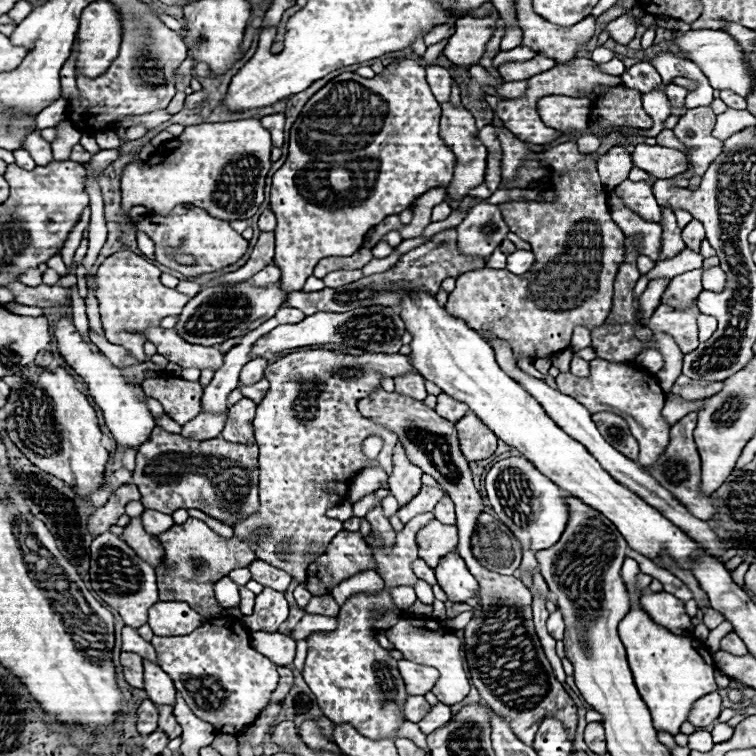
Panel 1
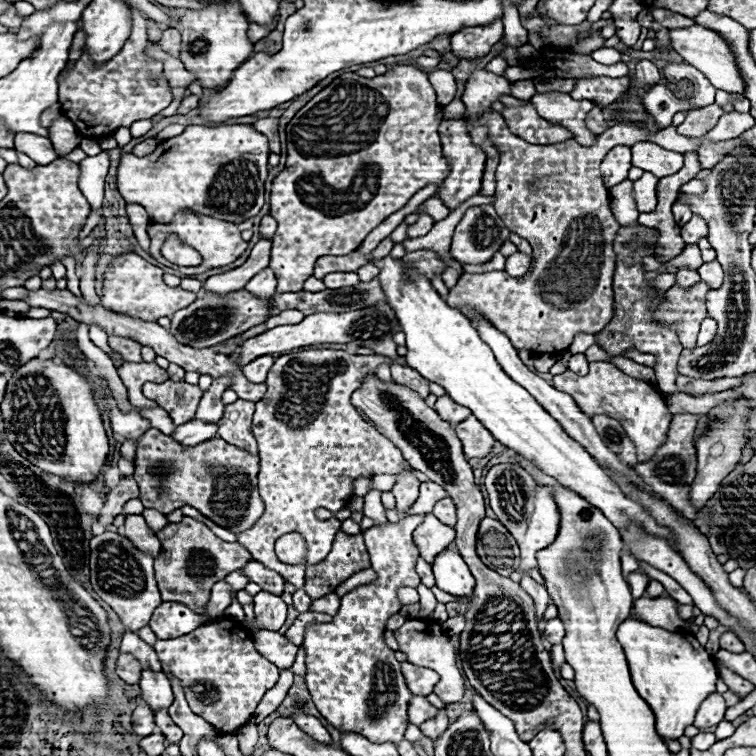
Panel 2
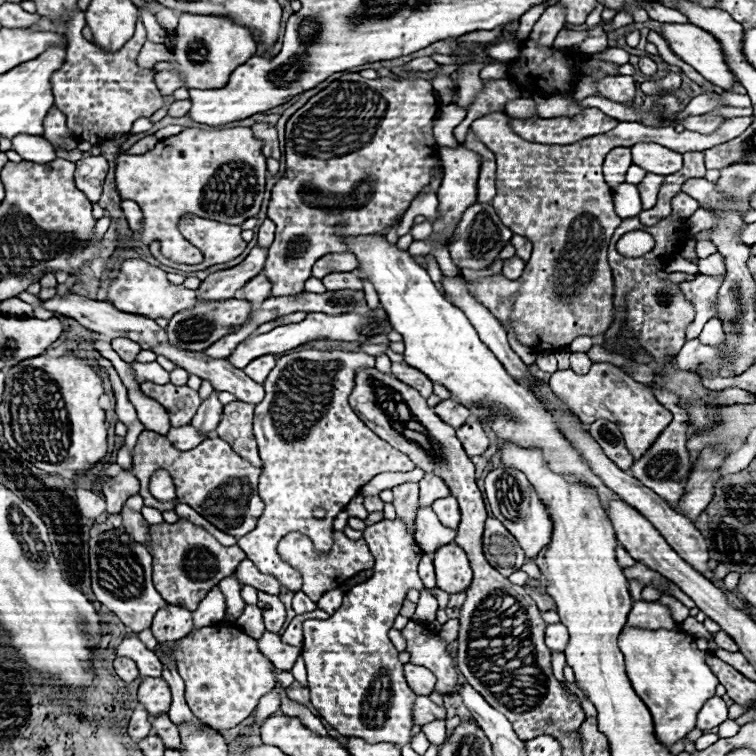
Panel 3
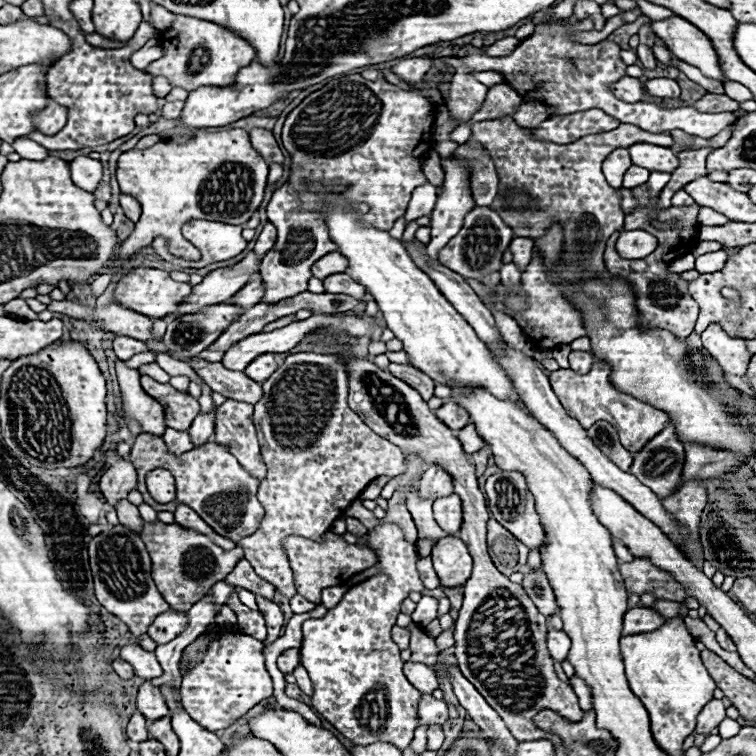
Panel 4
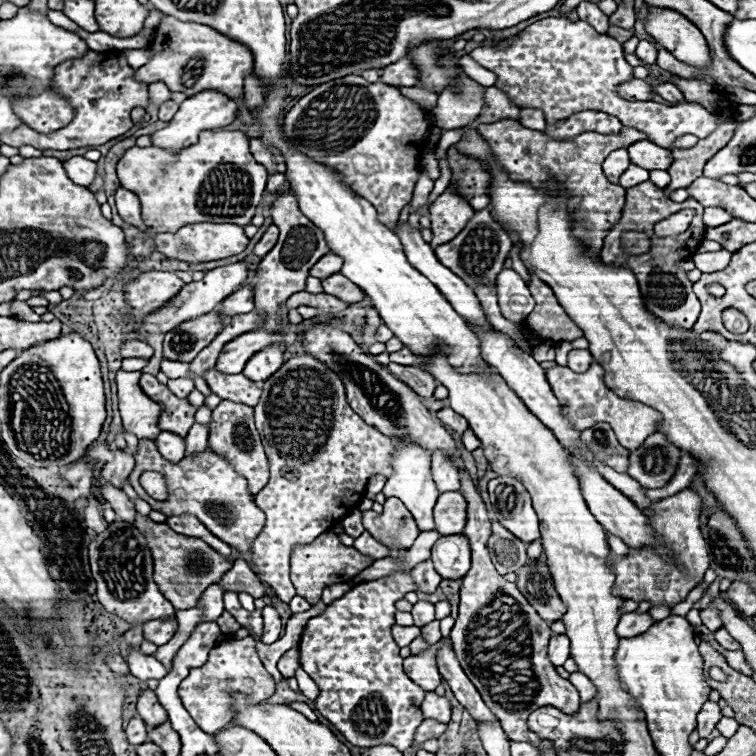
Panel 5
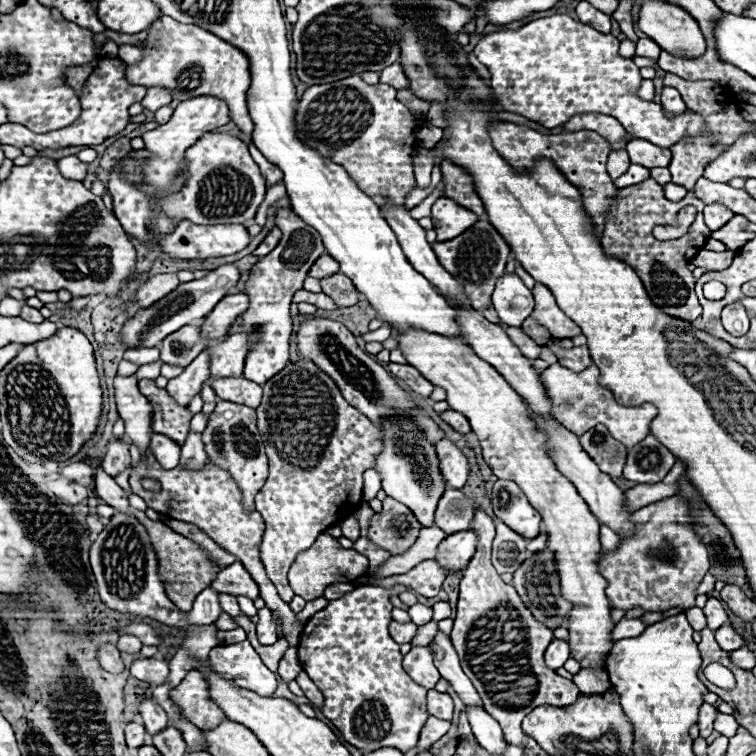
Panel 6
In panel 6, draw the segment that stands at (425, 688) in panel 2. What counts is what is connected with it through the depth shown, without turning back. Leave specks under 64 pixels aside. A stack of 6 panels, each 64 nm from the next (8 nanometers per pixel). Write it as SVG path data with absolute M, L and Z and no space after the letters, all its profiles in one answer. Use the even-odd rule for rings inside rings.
M416 646L404 656L404 670L410 674L414 682L432 690L440 680L440 674L432 660L432 650L428 646Z

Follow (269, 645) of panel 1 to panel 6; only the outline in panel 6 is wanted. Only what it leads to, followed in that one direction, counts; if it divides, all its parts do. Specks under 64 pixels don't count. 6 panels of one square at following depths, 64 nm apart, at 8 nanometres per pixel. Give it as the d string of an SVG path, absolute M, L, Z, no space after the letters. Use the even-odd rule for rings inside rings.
M292 646L286 650L286 654L282 656L280 660L280 666L278 666L278 676L284 680L284 682L290 682L298 676L298 672L302 670L300 662L298 662L298 648Z

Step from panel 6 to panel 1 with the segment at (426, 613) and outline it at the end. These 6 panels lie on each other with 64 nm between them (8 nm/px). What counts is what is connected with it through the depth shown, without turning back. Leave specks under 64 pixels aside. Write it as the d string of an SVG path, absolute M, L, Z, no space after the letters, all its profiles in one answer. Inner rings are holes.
M416 580L414 590L416 590L416 596L418 596L420 602L424 602L424 604L432 604L434 602L434 592L432 592L432 586L428 582Z

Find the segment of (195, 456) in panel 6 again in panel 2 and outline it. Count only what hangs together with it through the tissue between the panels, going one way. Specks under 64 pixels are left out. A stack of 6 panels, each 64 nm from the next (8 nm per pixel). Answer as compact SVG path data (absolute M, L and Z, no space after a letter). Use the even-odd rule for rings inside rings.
M228 376L214 378L212 386L204 392L204 396L200 400L196 418L204 418L204 422L218 422L222 418L224 408L226 408L226 404L222 402L222 394L228 390L228 384L230 384Z

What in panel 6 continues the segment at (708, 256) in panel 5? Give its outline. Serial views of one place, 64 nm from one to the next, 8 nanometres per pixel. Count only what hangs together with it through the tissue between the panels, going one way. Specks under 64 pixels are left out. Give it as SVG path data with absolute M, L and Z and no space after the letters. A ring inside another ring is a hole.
M700 250L696 254L696 258L692 260L692 264L696 268L704 268L706 272L712 272L712 270L722 270L722 268L728 268L732 264L732 258L734 258L736 252L732 250L724 250L724 252L712 252L712 250Z

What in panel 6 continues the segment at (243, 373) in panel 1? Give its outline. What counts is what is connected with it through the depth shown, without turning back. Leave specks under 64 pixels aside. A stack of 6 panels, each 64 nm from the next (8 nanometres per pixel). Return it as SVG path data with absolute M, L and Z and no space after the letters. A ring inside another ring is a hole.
M292 206L276 210L276 226L282 230L278 246L252 266L250 278L244 288L244 292L250 298L250 308L242 314L244 318L242 330L250 334L260 334L260 342L252 344L252 350L246 356L244 378L256 384L264 384L268 378L272 378L272 374L278 374L288 364L288 340L292 334L292 318L290 318L292 294L302 290L310 266L322 254L326 254L320 234L304 220L300 220L300 216L296 216Z

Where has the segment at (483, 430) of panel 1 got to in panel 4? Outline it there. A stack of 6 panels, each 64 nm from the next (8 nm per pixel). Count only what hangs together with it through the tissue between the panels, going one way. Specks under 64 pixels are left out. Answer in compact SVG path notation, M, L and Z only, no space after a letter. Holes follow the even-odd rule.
M472 422L458 432L458 440L462 442L462 446L464 446L464 450L468 454L474 454L474 452L478 452L478 450L482 450L486 446L486 442L482 440L482 436L478 434L478 430L476 430L476 426Z

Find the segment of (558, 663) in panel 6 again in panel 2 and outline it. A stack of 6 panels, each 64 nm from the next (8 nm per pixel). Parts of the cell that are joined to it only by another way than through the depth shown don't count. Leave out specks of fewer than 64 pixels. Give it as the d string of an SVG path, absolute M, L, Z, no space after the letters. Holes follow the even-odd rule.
M552 618L546 622L546 630L544 636L552 642L552 644L560 644L564 638L564 624L560 622L560 618Z

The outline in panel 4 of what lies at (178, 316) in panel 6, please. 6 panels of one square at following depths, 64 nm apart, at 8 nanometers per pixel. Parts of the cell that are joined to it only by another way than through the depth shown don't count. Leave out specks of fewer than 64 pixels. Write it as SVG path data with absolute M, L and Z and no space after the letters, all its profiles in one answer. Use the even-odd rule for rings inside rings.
M250 252L242 262L210 272L198 286L192 288L192 296L178 306L176 314L166 316L164 320L172 320L180 314L192 314L192 310L202 310L204 306L228 302L244 284L250 282L250 276L258 272L260 260L262 258L256 252Z

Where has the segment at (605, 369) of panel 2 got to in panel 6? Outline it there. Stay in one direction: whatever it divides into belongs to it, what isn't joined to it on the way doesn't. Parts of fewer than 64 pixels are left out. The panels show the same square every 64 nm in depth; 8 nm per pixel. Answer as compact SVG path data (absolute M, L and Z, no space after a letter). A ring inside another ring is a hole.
M552 364L542 372L542 382L546 386L548 396L554 402L554 416L574 434L584 434L596 424L606 424L610 434L622 442L626 448L636 446L636 442L642 442L650 434L650 424L656 418L658 410L652 404L642 404L642 406L622 406L616 402L610 390L598 384L598 366L588 366L584 372L572 372L564 368L562 364Z

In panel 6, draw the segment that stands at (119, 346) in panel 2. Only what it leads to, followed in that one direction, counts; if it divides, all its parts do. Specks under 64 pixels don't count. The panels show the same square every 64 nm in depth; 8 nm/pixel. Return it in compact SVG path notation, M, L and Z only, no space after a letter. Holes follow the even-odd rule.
M136 346L136 348L126 350L126 352L124 352L124 358L126 358L126 360L132 360L132 362L148 364L148 362L158 360L158 350L150 350L150 348L146 348L146 346Z

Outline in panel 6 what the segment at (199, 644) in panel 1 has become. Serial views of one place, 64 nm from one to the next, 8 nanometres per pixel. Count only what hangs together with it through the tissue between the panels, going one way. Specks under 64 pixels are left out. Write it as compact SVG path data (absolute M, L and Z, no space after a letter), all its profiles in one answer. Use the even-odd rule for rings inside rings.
M248 640L212 648L210 668L234 686L252 690L260 696L272 696L276 690L276 676L262 664ZM190 670L170 696L184 710L188 720L200 730L212 730L226 720L222 708L218 708L218 704L210 698L208 680L198 670Z

